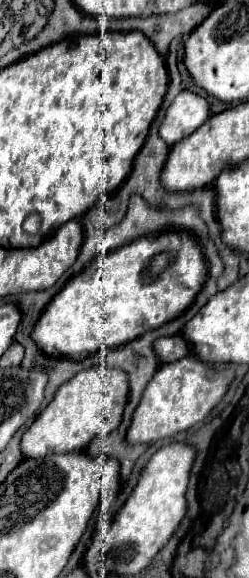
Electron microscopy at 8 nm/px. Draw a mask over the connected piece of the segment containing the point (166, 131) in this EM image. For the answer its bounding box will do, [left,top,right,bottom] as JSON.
[159,89,209,147]

